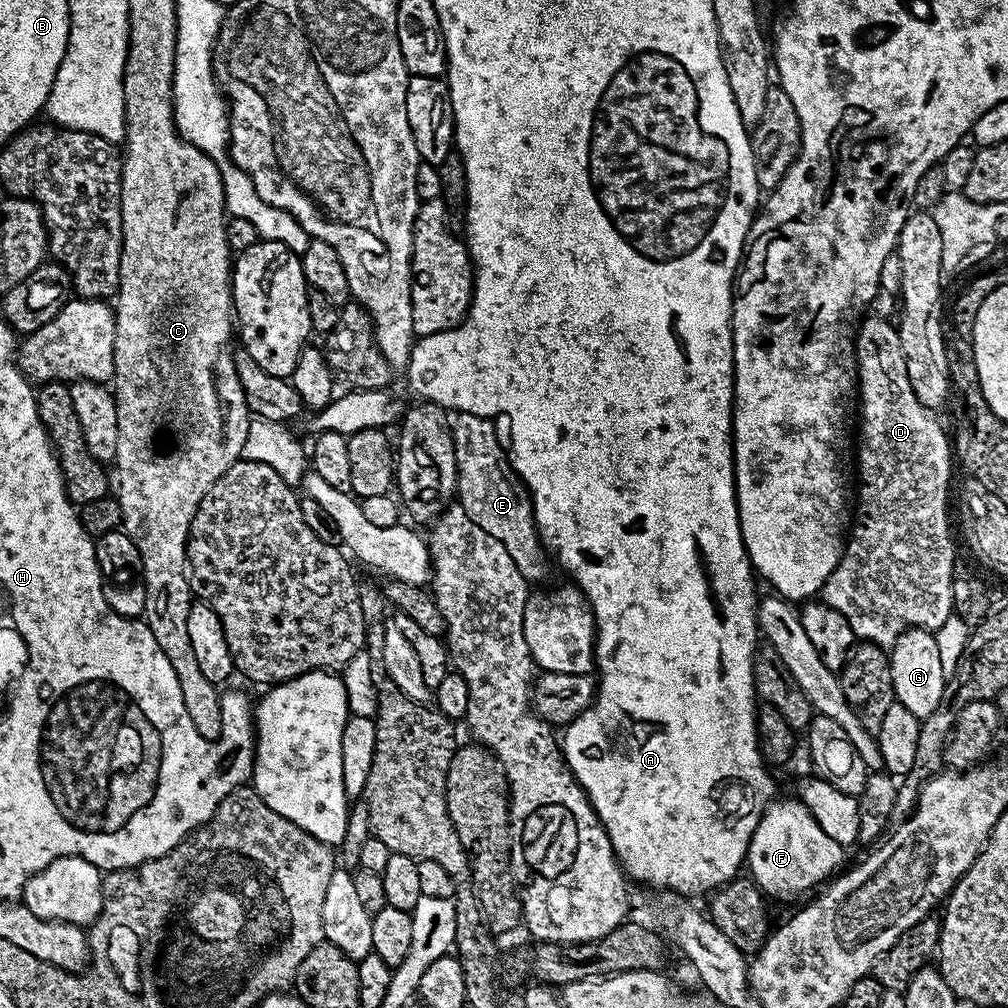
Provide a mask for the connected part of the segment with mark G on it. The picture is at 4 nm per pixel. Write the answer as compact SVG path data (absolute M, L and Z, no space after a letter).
M909 626L896 637L891 648L890 675L895 703L906 706L910 714L923 722L927 716L934 714L934 710L940 707L946 696L946 671L939 661L935 635L923 626Z

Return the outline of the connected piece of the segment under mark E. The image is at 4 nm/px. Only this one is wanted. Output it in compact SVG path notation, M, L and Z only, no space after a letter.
M469 412L459 413L451 421L452 441L456 451L456 492L458 502L470 514L470 518L490 538L498 538L506 548L506 554L514 560L514 566L525 580L535 582L548 572L546 549L540 542L536 530L536 519L532 513L532 497L512 469L509 453L500 445L500 436L491 419L475 416Z

